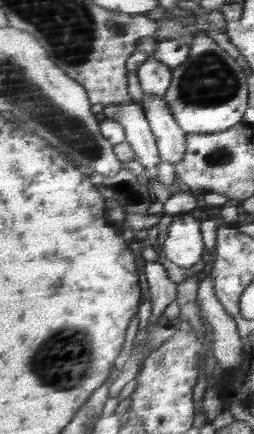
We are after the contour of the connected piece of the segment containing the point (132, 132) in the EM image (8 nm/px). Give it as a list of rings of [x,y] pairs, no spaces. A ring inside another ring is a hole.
[[[137,101],[132,104],[112,104],[106,106],[104,113],[107,118],[119,121],[127,129],[128,143],[132,144],[133,151],[136,151],[136,160],[145,167],[146,177],[152,184],[150,194],[165,204],[173,196],[173,191],[160,180],[163,159],[158,137],[144,105],[137,104]]]

